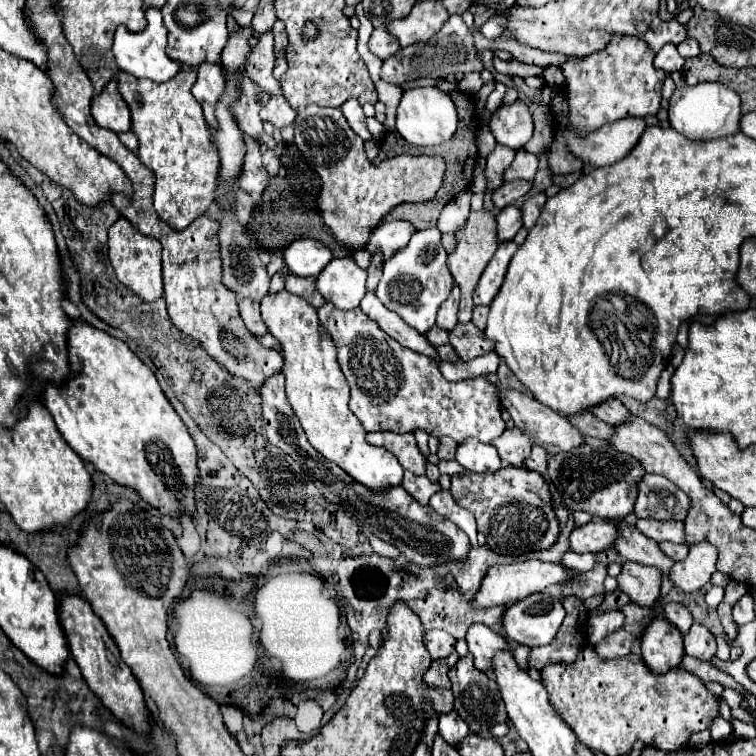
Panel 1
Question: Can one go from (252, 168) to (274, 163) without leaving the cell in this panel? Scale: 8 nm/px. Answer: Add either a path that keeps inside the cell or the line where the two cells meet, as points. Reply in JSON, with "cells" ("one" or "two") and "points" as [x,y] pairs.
{"cells":"two","points":[[263,147],[263,167],[265,167],[265,169],[269,172],[270,178]]}

